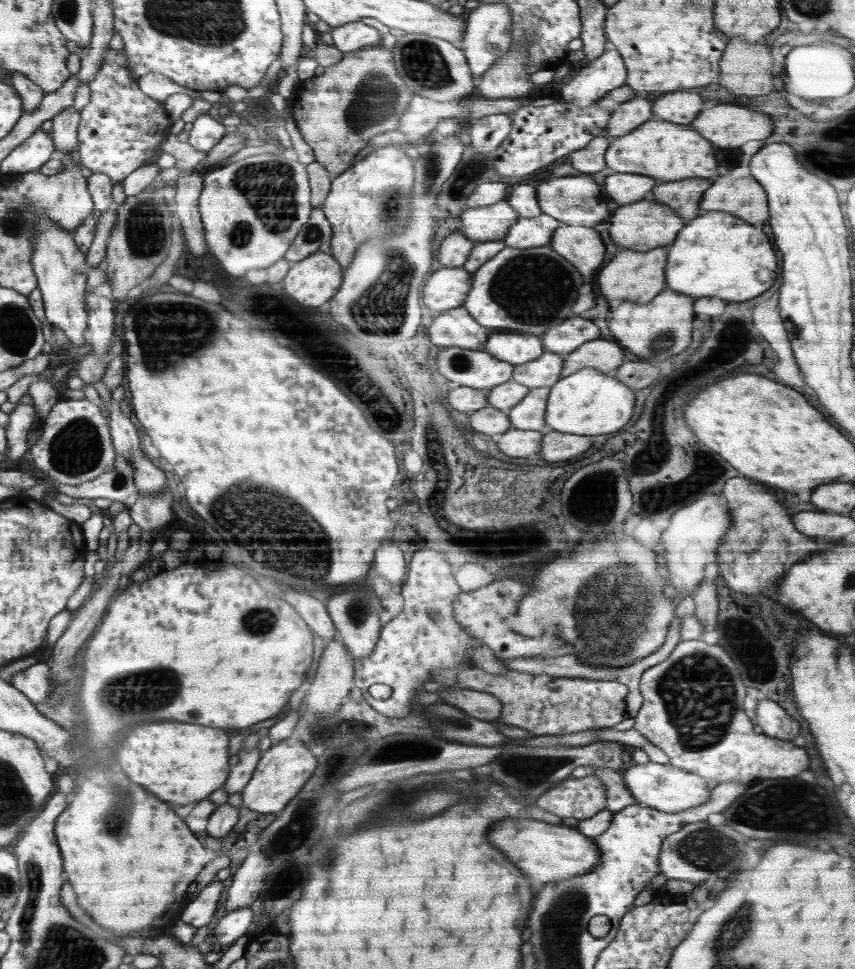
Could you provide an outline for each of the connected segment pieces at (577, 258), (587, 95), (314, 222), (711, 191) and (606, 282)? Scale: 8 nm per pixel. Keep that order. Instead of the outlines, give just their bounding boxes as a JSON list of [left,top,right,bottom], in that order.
[[549,224,604,316],[561,50,627,108],[284,207,332,266],[699,174,769,226],[598,246,668,304]]

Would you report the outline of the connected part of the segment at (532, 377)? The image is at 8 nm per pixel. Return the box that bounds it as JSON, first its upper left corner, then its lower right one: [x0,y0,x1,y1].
[511,351,564,389]

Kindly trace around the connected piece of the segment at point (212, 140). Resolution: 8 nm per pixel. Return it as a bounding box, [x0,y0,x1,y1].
[187,113,228,154]

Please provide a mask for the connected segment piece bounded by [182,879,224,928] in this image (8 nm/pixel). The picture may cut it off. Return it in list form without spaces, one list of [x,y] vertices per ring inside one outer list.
[[[218,879],[208,884],[200,892],[200,896],[192,904],[188,904],[188,908],[182,914],[182,922],[196,928],[208,925],[218,908],[218,900],[222,896],[222,890],[224,890],[224,885]]]

